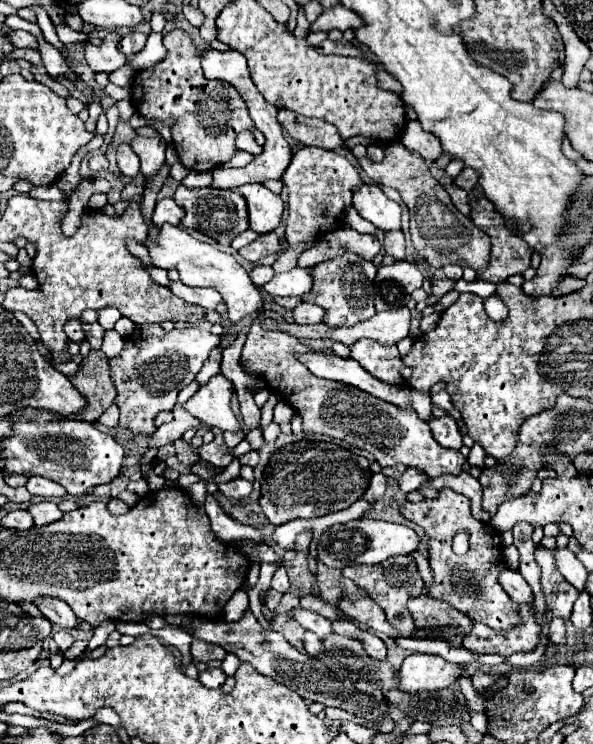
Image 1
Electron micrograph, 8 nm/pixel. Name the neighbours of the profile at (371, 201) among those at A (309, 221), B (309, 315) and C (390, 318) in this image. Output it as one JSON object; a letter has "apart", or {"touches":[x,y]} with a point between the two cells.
{"A":{"touches":[352,191]},"B":"apart","C":"apart"}

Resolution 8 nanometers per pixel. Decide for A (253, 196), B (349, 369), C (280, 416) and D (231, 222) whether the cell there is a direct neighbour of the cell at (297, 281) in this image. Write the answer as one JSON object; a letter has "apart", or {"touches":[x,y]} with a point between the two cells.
{"A":"apart","B":"apart","C":"apart","D":"apart"}

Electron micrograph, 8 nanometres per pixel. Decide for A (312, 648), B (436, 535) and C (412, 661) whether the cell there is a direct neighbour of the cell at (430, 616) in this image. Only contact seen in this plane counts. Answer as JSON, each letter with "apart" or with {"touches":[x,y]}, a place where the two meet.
{"A":"apart","B":{"touches":[449,605]},"C":"apart"}

